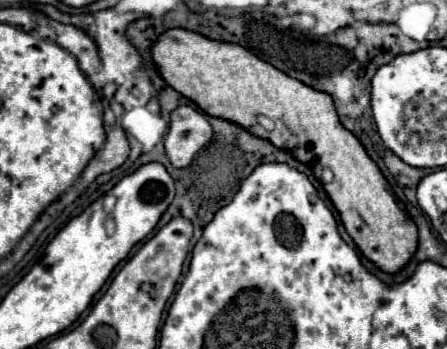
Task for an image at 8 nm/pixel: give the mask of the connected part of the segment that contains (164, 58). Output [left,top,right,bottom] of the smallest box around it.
[151,27,417,273]

